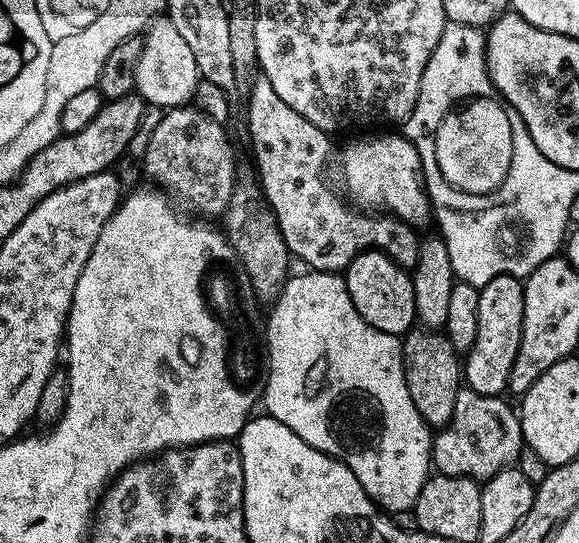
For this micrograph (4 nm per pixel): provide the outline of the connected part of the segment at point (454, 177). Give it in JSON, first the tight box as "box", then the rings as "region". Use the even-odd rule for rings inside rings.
{"box":[433,96,515,193],"region":[[[500,96],[496,97],[493,103],[489,103],[489,101],[491,99],[481,99],[477,105],[467,109],[463,115],[455,113],[449,119],[445,119],[445,123],[435,125],[433,139],[435,139],[437,151],[439,151],[439,159],[435,161],[435,167],[437,167],[443,183],[457,183],[471,191],[481,193],[481,191],[491,189],[503,177],[507,163],[509,163],[509,135],[515,135],[515,133],[511,132],[510,110],[505,102],[501,100]]]}

